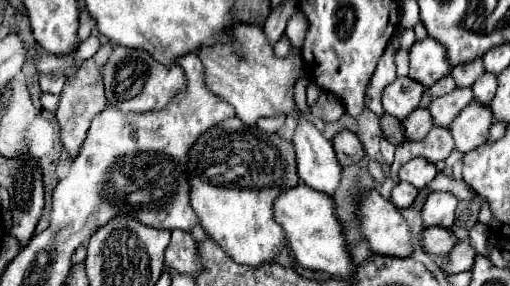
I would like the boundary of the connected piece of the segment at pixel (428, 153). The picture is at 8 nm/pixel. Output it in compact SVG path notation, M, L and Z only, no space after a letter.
M436 126L434 130L430 130L430 136L426 136L426 140L406 142L396 148L396 158L390 166L390 178L394 184L398 184L400 182L398 170L412 158L426 158L428 162L436 164L436 162L446 160L452 150L454 150L454 140L452 140L450 130Z

